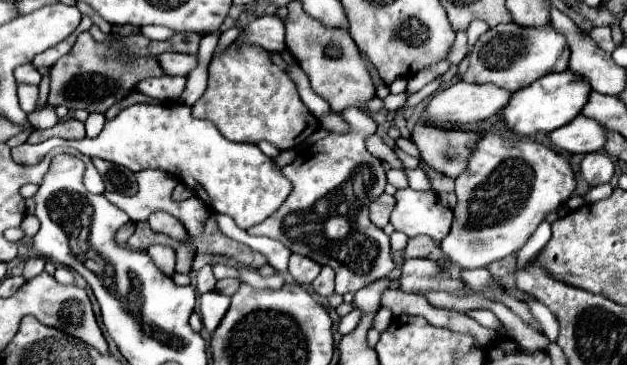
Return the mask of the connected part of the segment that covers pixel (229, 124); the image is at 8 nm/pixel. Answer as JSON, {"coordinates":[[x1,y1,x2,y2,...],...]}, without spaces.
{"coordinates":[[228,46,222,56,210,62,208,72,208,88,192,106,192,114,210,120,224,138,250,144,268,140,280,150,290,150,320,128,320,122,300,100,296,84,272,62,268,50,256,46,236,50]]}

